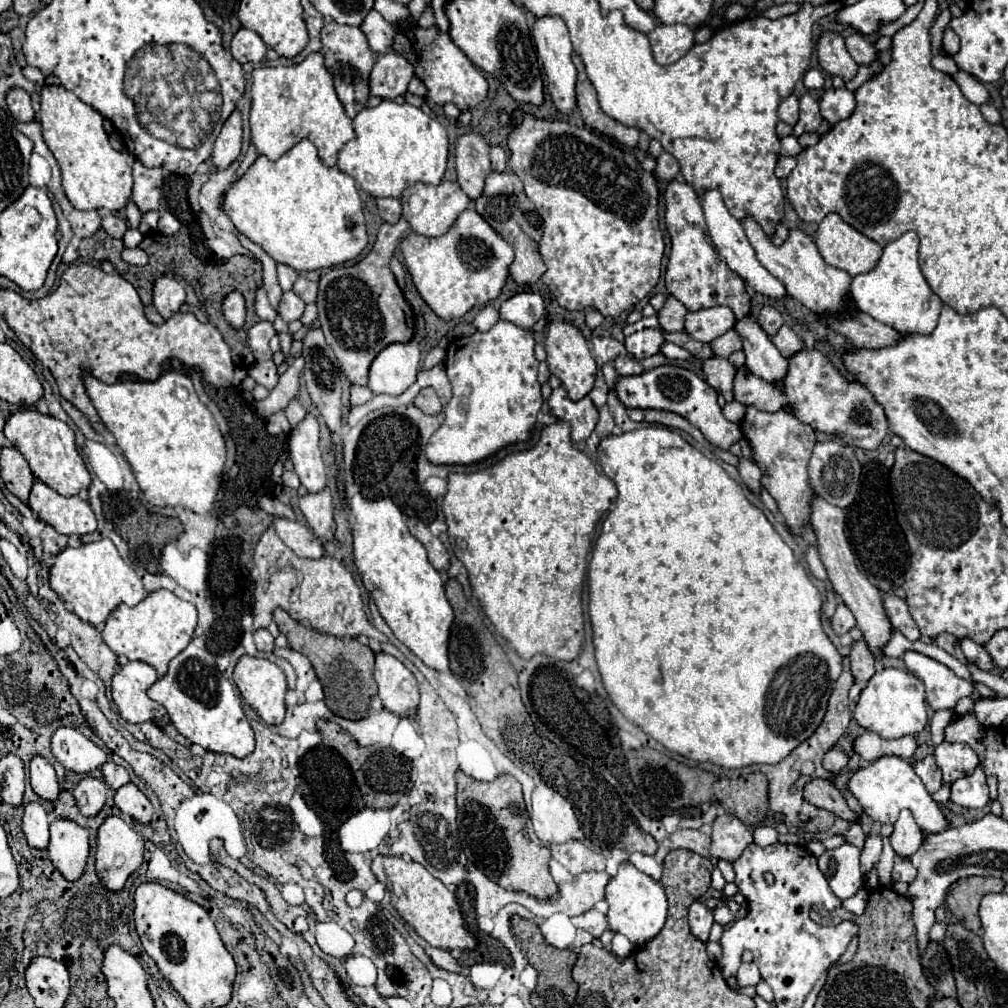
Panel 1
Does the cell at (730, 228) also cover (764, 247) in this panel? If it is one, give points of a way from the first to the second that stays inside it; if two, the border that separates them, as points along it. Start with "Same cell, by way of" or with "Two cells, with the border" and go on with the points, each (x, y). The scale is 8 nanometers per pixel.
Two cells, with the border (740, 220), (745, 230), (745, 235), (755, 250), (757, 261), (771, 275), (774, 275), (785, 285), (787, 295)

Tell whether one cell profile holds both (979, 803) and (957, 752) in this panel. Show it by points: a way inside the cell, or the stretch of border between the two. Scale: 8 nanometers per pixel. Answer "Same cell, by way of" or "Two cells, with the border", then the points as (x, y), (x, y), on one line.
Two cells, with the border (949, 787), (955, 781), (957, 781), (957, 779), (962, 779), (963, 777), (972, 774), (972, 772), (978, 766), (980, 766)

